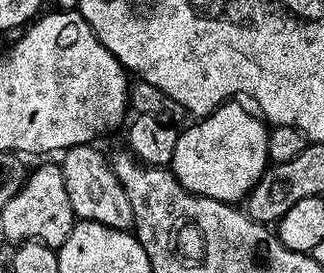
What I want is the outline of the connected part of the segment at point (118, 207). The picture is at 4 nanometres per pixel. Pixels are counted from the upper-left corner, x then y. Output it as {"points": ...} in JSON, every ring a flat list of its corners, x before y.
{"points":[[84,145,62,152,61,166,69,205,73,205,76,220,84,223,100,223,122,231,134,228,133,205,129,205,129,197,125,197,125,189,121,181,117,181,108,156,103,156,97,148,95,145]]}

